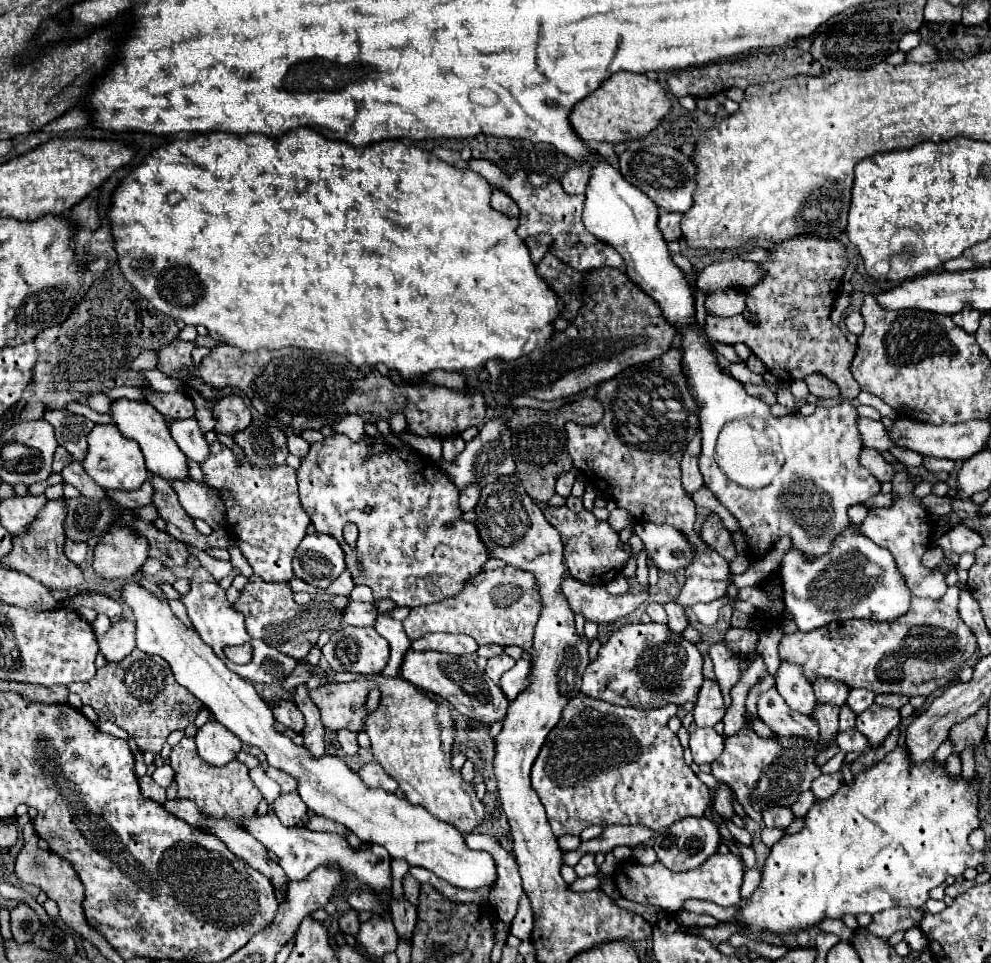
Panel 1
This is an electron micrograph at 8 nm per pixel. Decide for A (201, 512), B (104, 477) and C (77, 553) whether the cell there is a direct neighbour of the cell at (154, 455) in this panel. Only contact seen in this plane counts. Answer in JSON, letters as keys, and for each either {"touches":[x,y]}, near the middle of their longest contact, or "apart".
{"A":{"touches":[179,478]},"B":{"touches":[138,445]},"C":"apart"}

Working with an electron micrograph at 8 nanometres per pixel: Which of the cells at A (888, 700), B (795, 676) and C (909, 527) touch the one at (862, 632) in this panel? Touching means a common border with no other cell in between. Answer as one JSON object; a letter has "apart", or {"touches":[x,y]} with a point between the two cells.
{"A":{"touches":[895,692]},"B":{"touches":[800,667]},"C":{"touches":[931,597]}}

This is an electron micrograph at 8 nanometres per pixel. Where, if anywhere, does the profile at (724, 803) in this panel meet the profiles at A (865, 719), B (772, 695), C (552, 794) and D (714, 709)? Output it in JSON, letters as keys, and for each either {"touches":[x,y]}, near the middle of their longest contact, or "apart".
{"A":"apart","B":"apart","C":{"touches":[702,781]},"D":"apart"}

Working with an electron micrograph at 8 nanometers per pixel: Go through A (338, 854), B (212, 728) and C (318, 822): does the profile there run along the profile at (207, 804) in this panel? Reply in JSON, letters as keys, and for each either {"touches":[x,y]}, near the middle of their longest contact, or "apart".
{"A":{"touches":[247,817]},"B":{"touches":[207,761]},"C":"apart"}

